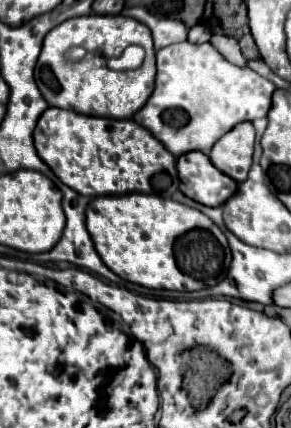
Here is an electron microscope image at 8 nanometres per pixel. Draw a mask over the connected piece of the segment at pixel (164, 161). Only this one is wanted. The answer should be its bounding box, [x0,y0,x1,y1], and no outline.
[34,107,178,197]

